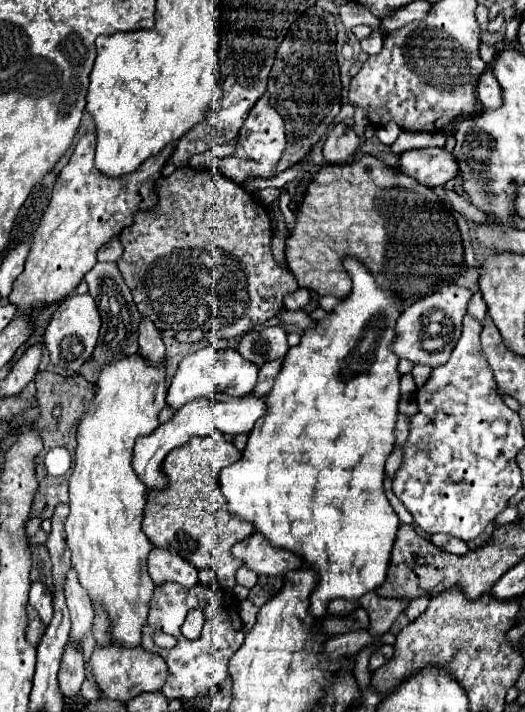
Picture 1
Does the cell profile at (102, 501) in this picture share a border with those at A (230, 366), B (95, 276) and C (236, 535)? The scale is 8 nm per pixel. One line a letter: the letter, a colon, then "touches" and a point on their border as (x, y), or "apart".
A: touches (165, 396)
B: touches (119, 359)
C: touches (142, 519)

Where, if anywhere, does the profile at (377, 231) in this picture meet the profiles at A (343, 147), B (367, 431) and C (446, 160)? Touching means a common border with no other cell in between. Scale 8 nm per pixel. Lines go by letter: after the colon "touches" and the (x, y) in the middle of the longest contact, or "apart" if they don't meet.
A: touches (340, 163)
B: touches (371, 275)
C: touches (414, 178)

